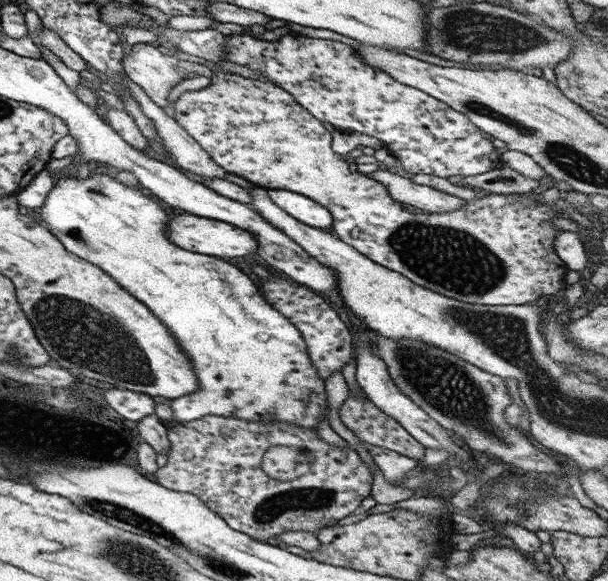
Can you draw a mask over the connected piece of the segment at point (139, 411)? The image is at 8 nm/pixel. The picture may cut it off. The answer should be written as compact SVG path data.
M112 388L106 390L103 399L109 407L115 410L121 417L132 422L138 422L146 415L154 413L152 397L147 394L135 393L126 389Z

